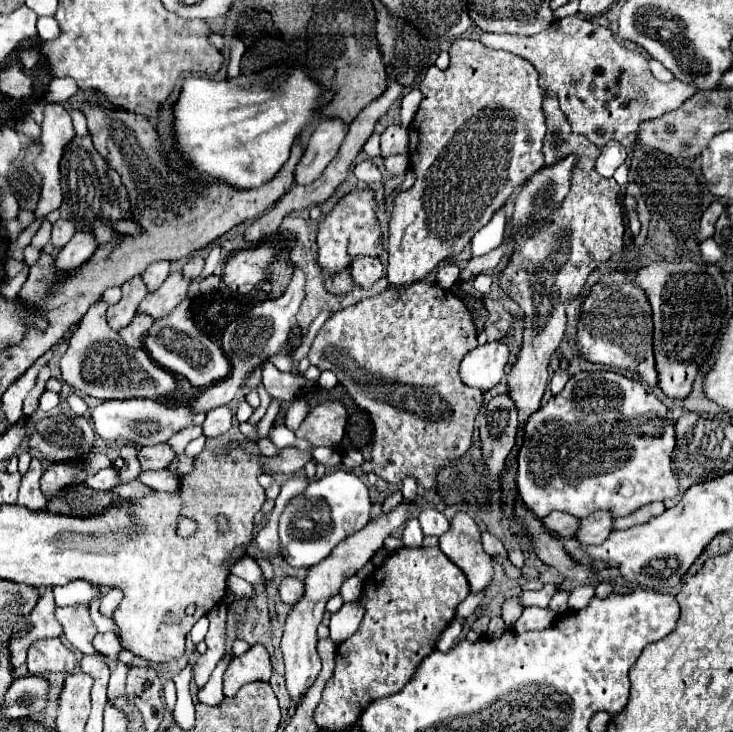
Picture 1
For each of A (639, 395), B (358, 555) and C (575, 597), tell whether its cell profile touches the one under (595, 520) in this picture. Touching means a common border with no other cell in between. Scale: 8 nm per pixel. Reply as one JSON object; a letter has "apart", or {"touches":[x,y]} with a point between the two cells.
{"A":{"touches":[598,510]},"B":"apart","C":"apart"}

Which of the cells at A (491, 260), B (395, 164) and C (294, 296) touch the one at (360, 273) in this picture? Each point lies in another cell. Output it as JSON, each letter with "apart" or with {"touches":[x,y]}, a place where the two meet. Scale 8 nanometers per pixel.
{"A":"apart","B":"apart","C":"apart"}

